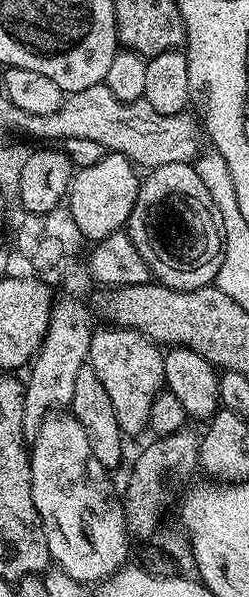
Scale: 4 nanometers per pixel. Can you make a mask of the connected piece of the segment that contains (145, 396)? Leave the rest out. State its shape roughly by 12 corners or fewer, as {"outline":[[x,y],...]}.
{"outline":[[127,326],[93,333],[87,365],[125,436],[149,429],[161,347]]}

